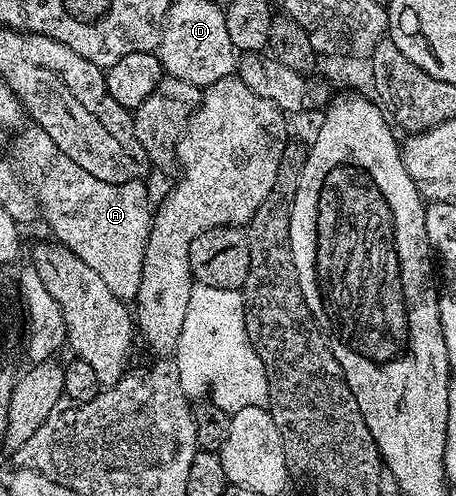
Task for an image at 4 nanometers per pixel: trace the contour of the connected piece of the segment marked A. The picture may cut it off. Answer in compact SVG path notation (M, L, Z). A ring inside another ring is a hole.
M27 125L17 138L16 166L22 181L32 191L38 203L41 221L44 220L50 225L51 232L58 237L55 239L61 245L67 246L76 256L80 256L80 260L84 260L88 268L96 268L97 274L104 280L104 284L108 284L108 288L112 288L115 296L123 300L137 299L140 276L144 268L144 248L148 244L148 232L152 221L152 202L150 206L150 194L145 186L147 183L139 180L124 184L108 184L104 180L96 180L96 176L84 172L80 164L68 160L68 156L64 156L64 152L60 152L60 148L52 144L52 136L48 136L48 132L36 125Z

